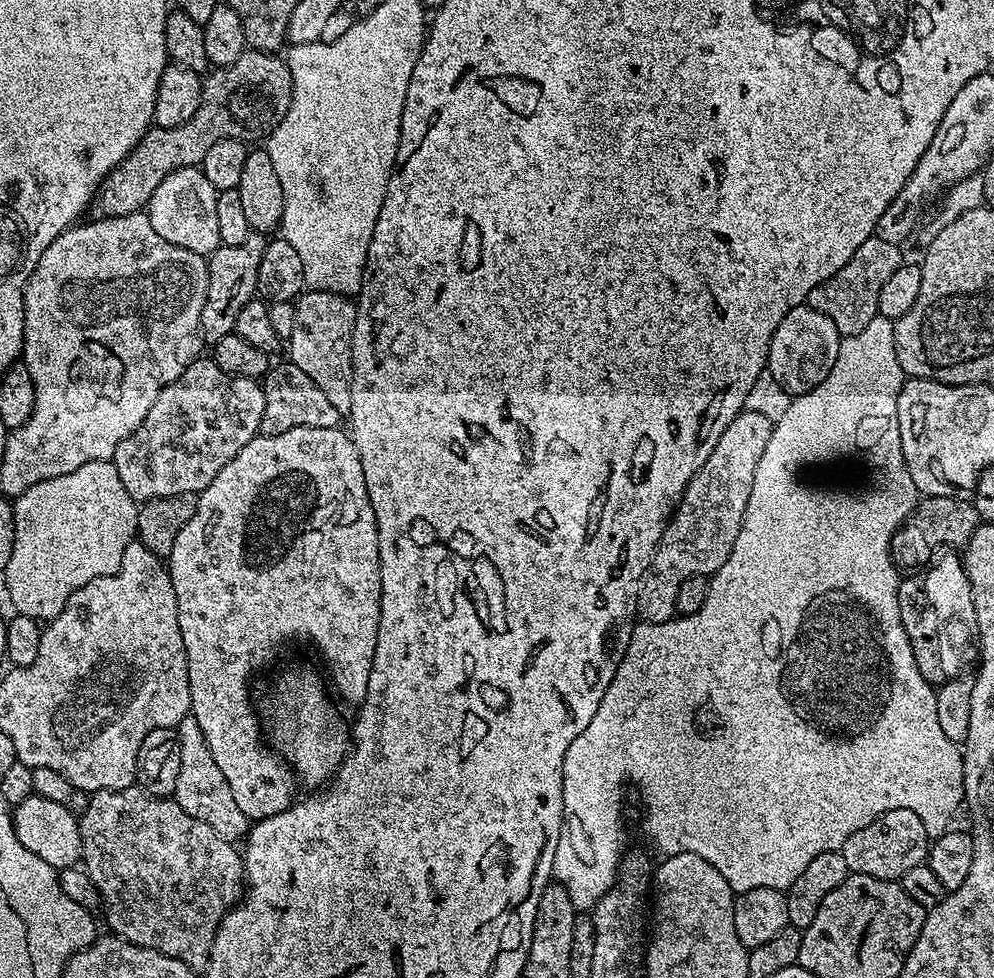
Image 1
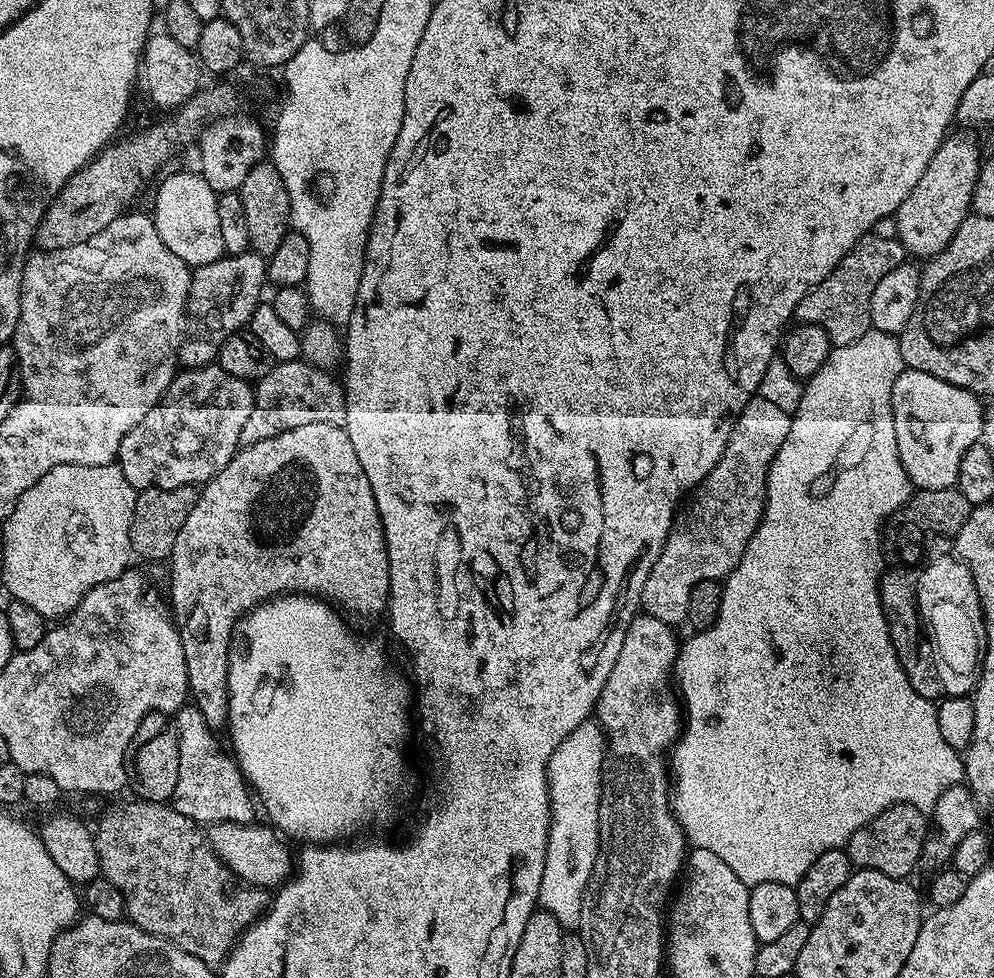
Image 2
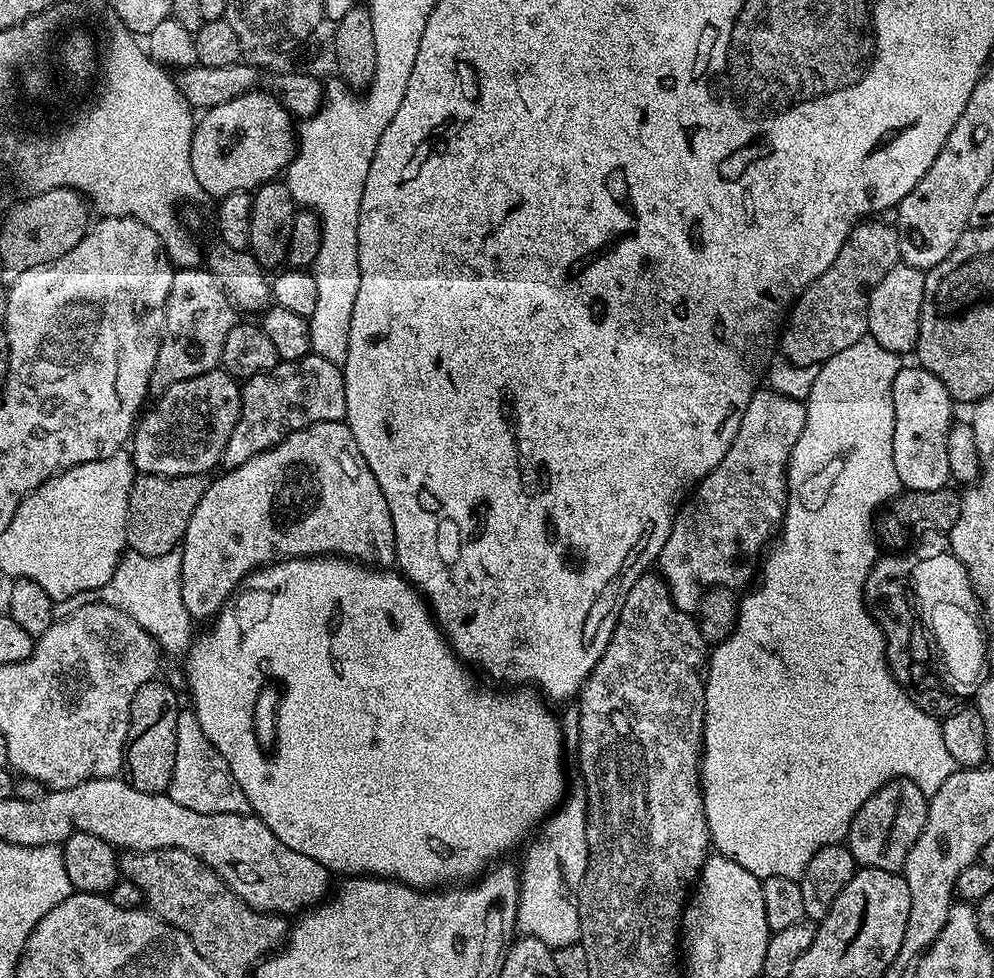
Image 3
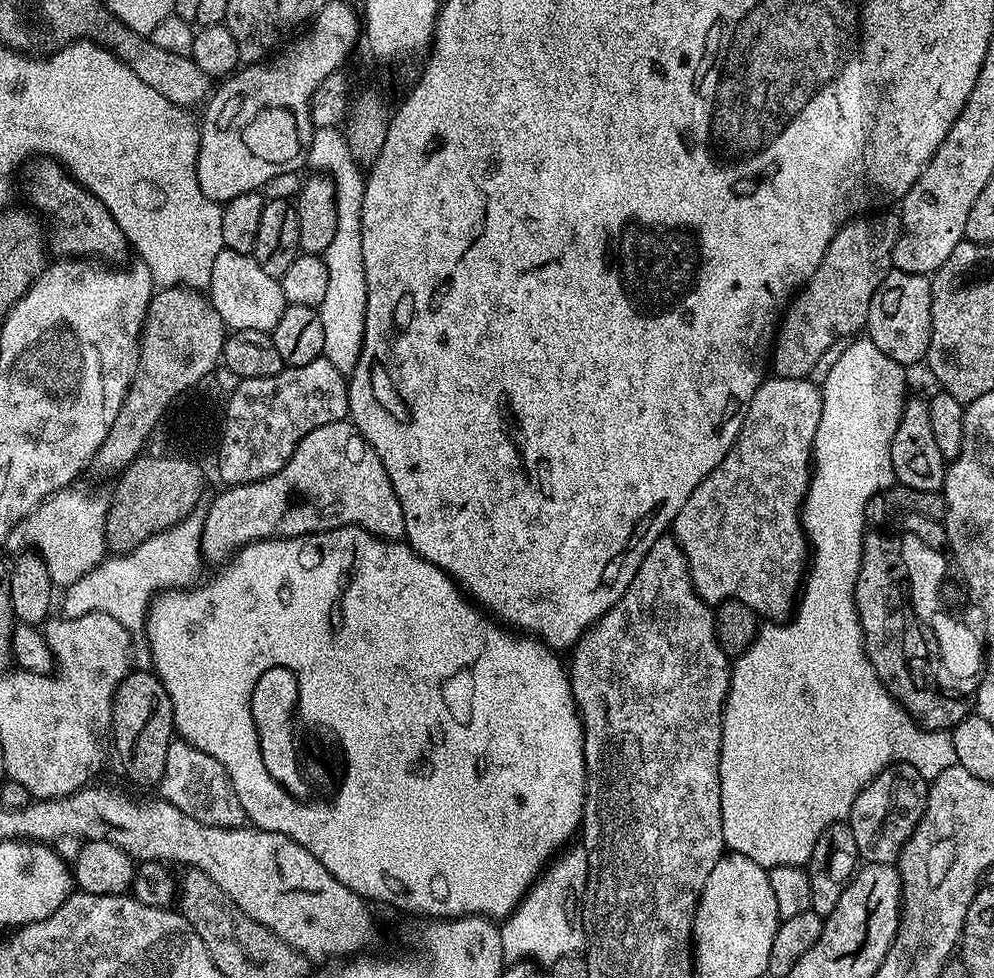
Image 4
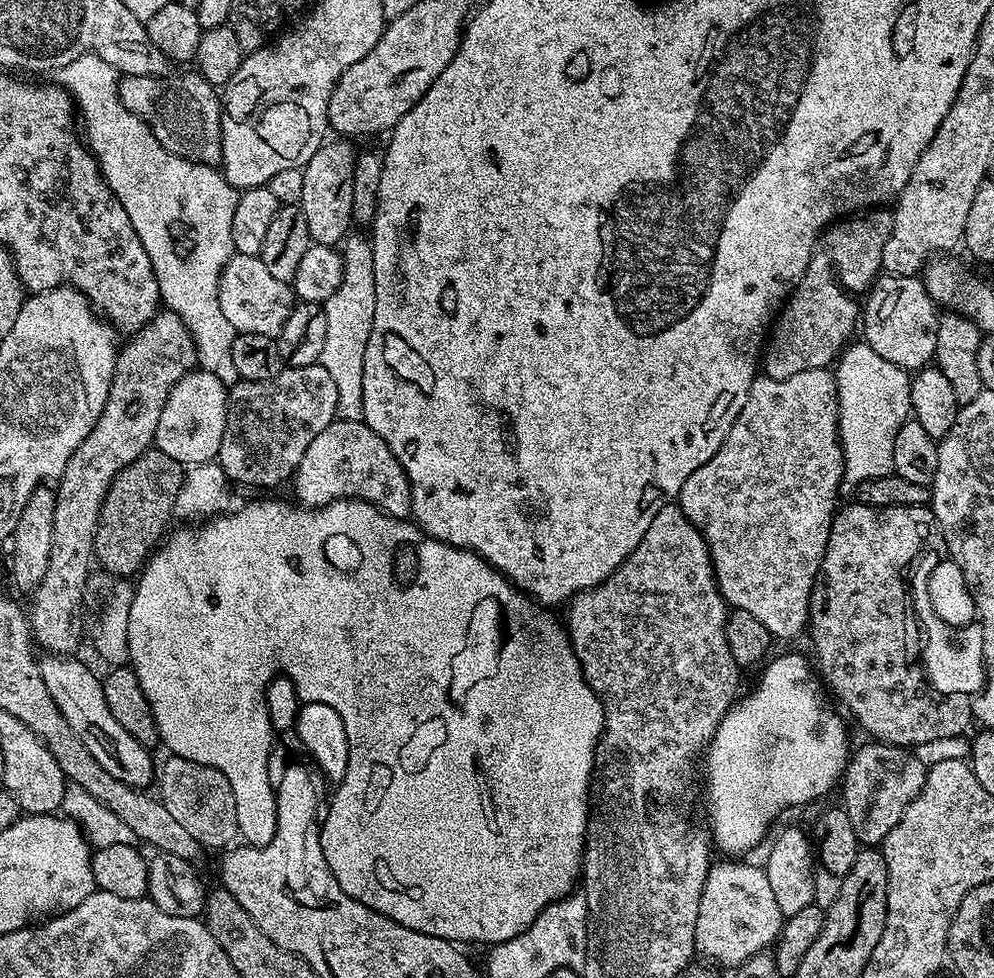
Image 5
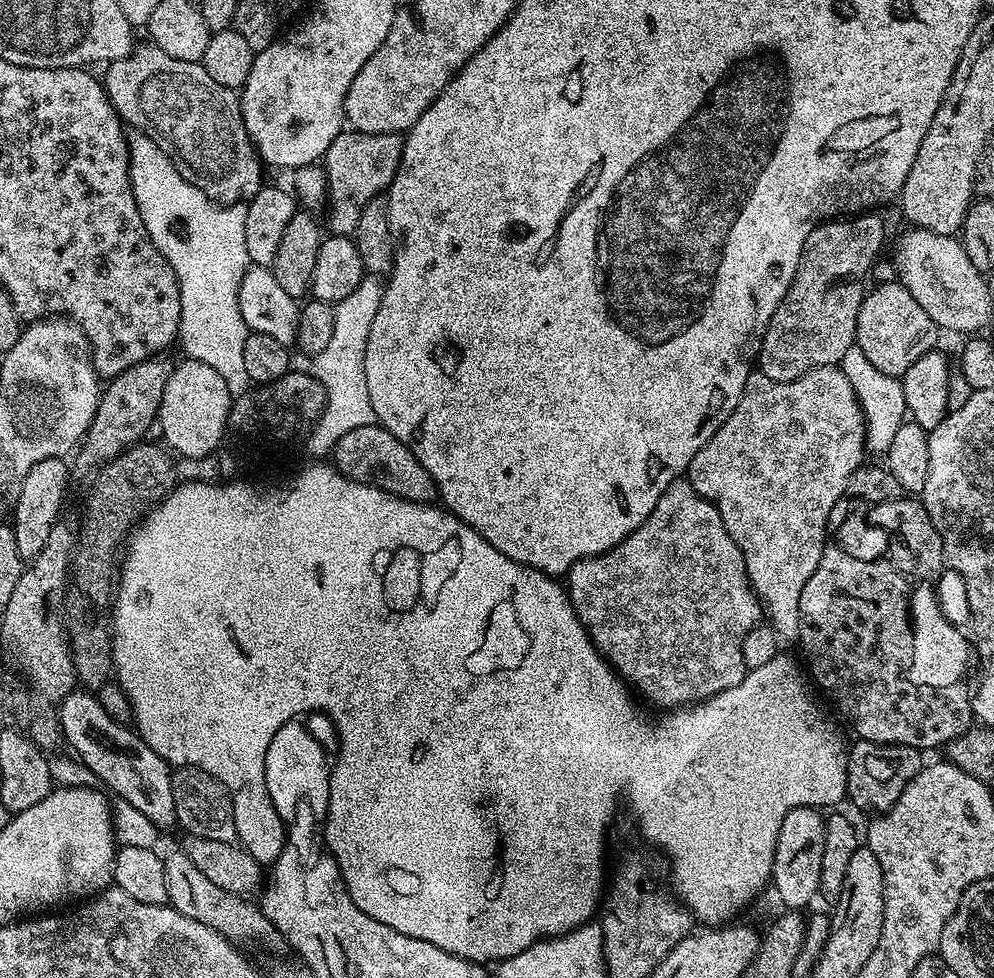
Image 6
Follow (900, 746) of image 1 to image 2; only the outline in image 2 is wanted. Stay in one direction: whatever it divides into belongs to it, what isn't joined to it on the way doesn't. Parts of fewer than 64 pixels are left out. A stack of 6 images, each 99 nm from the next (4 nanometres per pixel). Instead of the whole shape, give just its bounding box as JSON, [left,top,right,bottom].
[539,330,964,928]

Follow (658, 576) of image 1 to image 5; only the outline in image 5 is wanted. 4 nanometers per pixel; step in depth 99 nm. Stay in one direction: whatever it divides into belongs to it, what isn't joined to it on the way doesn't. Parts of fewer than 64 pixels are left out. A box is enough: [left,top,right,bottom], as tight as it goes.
[678,368,844,640]

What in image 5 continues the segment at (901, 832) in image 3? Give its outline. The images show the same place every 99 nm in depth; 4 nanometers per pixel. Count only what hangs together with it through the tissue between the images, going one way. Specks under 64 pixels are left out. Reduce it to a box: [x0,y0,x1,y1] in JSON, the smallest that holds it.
[842,742,928,845]

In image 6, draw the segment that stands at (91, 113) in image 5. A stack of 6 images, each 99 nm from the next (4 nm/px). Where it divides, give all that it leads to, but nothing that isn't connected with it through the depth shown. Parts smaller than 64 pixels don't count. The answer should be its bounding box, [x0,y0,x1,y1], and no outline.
[128,134,250,397]

